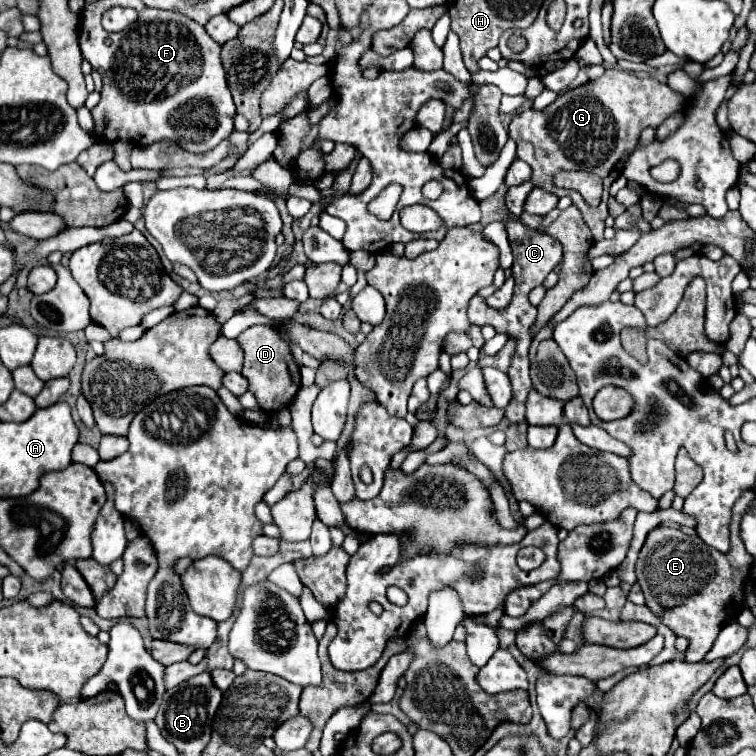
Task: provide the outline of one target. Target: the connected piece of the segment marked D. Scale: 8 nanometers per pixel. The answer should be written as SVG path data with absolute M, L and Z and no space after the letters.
M254 325L238 337L240 347L244 349L244 369L242 375L248 379L248 391L252 391L266 413L278 411L282 405L288 405L296 391L300 389L300 371L288 345L280 339L278 331L272 325Z

